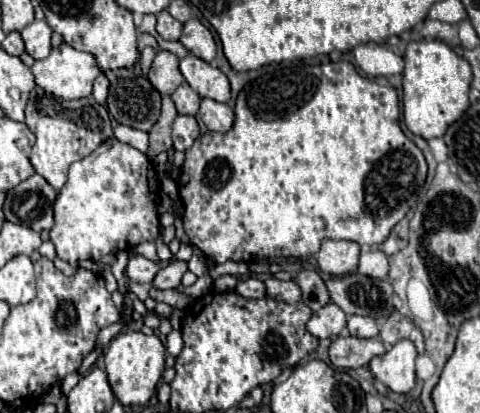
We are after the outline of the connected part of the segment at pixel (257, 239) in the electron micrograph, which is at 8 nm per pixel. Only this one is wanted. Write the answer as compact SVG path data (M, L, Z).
M328 62L328 64L312 64L312 66L308 66L308 64L284 64L284 68L266 72L264 76L260 76L260 78L248 82L248 84L240 90L238 98L236 98L236 118L234 118L234 126L232 126L228 132L224 132L224 134L220 134L220 132L206 132L204 136L200 136L200 138L194 142L194 146L192 146L190 150L186 150L186 162L184 162L184 166L182 166L182 176L180 176L180 182L178 182L178 192L180 192L182 206L184 206L184 230L186 230L188 238L190 238L190 244L196 246L198 250L202 250L202 254L204 254L204 258L206 258L208 262L212 262L212 264L224 264L224 262L228 262L228 260L234 260L234 262L254 262L254 260L262 260L262 258L272 260L272 258L304 258L304 256L312 256L312 254L318 252L322 240L326 240L326 238L332 238L332 240L352 240L352 242L356 242L356 244L360 244L360 246L364 246L364 244L366 244L366 246L374 246L374 244L384 242L384 240L388 238L390 230L406 216L406 212L410 210L410 206L416 202L416 198L418 198L418 194L420 194L420 190L422 190L422 186L424 186L424 180L426 180L426 160L424 160L422 152L416 148L416 144L412 144L412 140L406 138L406 134L402 132L402 128L400 128L400 124L398 124L398 118L400 118L400 108L398 108L396 90L394 90L392 86L380 86L380 84L376 84L374 80L368 80L368 78L360 76L360 74L356 72L356 68L354 68L350 62Z

